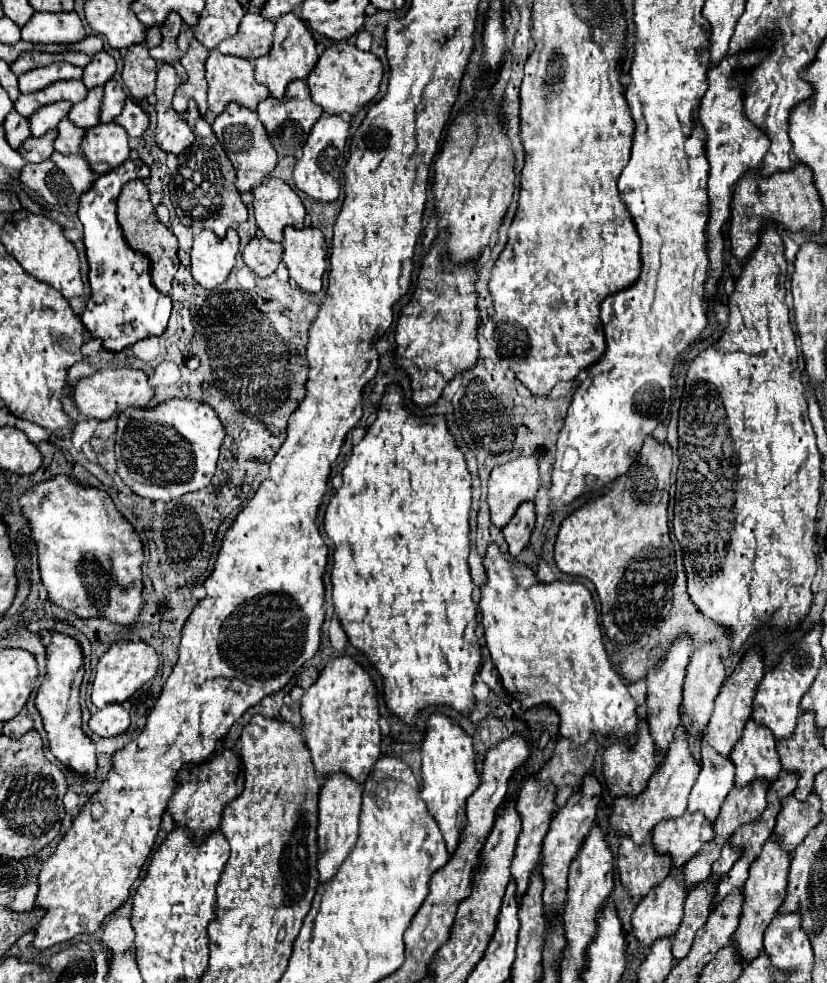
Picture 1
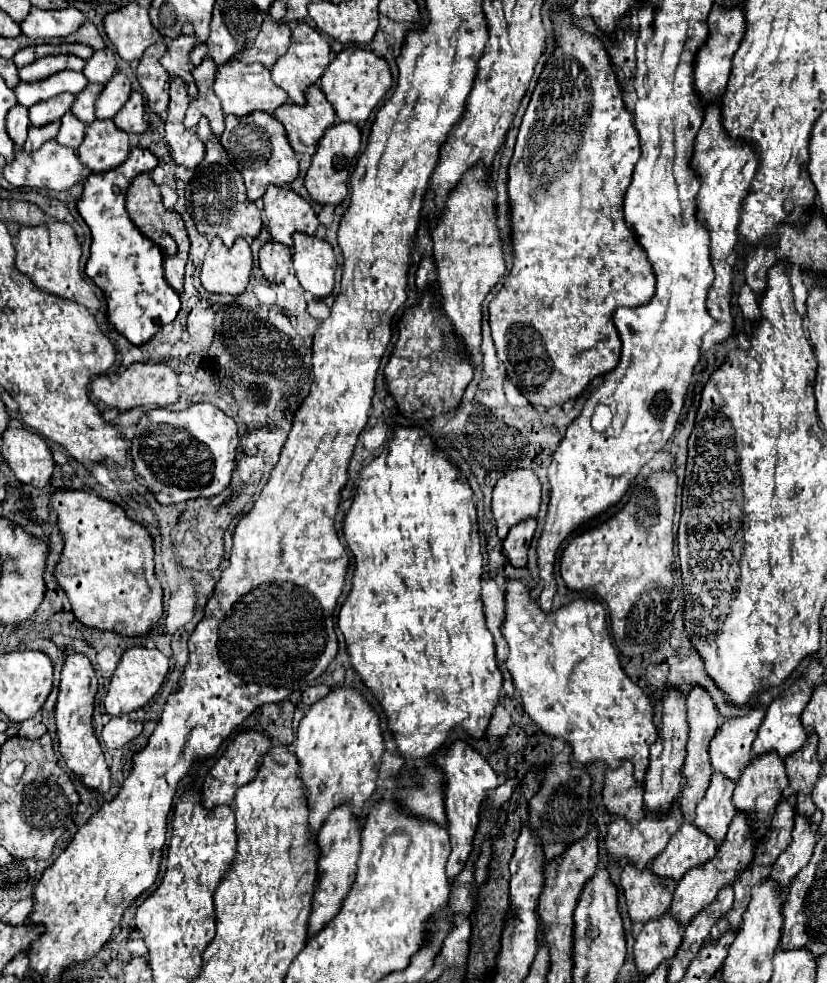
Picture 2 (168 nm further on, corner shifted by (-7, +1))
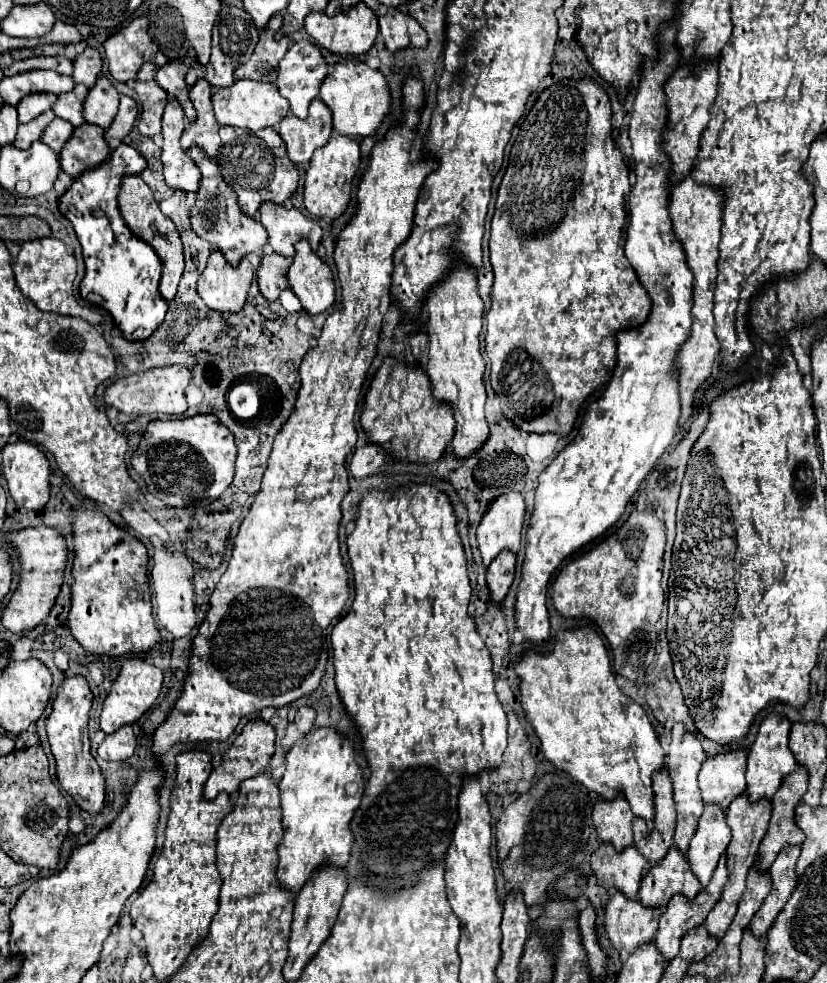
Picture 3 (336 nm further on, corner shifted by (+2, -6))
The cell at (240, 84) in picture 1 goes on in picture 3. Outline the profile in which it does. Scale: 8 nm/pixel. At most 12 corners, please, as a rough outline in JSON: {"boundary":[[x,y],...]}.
{"boundary":[[236,80],[212,96],[218,124],[254,132],[290,112],[274,84]]}

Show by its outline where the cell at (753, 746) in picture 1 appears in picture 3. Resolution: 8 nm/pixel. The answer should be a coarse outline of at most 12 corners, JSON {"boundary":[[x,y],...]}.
{"boundary":[[770,800],[730,802],[730,878],[704,926],[724,936],[746,890],[772,812]]}

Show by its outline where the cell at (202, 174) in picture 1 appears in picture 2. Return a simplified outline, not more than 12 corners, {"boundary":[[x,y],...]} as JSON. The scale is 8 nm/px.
{"boundary":[[205,117],[207,155],[185,191],[195,227],[231,247],[259,237],[261,211],[247,199]]}

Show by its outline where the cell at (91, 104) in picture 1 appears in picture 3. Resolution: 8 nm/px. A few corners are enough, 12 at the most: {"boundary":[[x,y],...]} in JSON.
{"boundary":[[78,84],[60,94],[54,114],[74,128],[84,124],[82,104],[86,88]]}

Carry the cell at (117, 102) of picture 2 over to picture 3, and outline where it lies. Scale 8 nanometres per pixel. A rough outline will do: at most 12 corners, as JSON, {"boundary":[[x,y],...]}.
{"boundary":[[100,76],[84,100],[86,122],[108,128],[120,92]]}

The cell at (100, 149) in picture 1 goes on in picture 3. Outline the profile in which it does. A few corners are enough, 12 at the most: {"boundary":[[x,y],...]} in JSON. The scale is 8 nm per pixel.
{"boundary":[[82,124],[58,156],[78,178],[104,164],[112,150],[104,130]]}

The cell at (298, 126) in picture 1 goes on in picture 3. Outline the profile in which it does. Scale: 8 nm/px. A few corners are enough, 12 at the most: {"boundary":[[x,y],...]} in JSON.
{"boundary":[[316,98],[308,118],[286,116],[278,134],[294,164],[332,134],[330,108]]}

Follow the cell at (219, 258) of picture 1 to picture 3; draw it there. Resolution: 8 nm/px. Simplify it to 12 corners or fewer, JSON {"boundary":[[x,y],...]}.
{"boundary":[[212,250],[198,294],[212,310],[240,312],[252,274]]}

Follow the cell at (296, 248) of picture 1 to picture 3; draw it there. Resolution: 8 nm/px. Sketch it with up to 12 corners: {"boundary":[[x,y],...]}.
{"boundary":[[306,240],[294,248],[290,288],[308,314],[336,300],[332,272]]}

